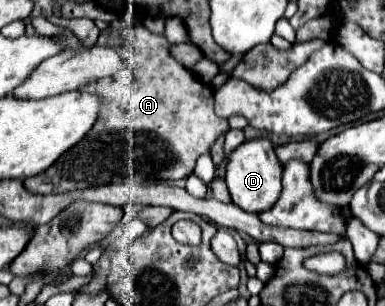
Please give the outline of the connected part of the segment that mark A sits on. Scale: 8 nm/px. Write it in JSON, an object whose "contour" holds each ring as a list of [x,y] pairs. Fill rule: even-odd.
{"contour":[[[137,19],[137,25],[131,29],[103,31],[97,45],[131,47],[129,65],[113,77],[83,87],[83,91],[103,97],[105,107],[83,141],[65,151],[43,173],[25,179],[25,187],[31,193],[65,193],[129,181],[133,181],[133,185],[177,181],[189,177],[197,157],[211,153],[217,137],[229,129],[229,123],[213,111],[215,87],[177,63],[167,39],[147,31],[141,19]]]}

